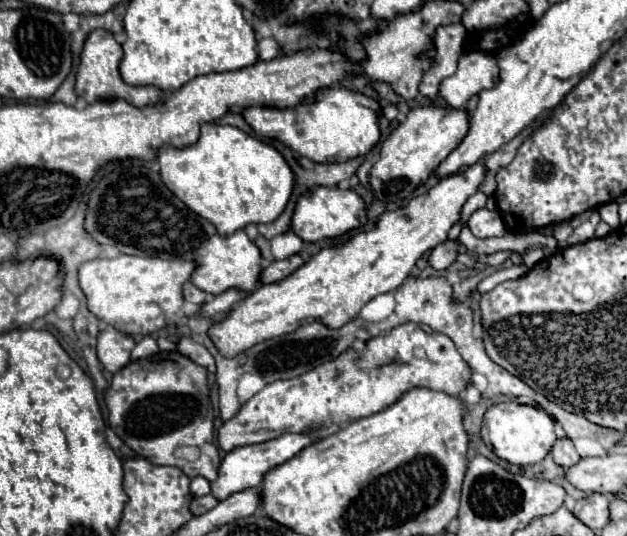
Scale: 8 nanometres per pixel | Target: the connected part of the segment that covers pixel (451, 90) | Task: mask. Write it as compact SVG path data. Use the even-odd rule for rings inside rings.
M468 51L460 57L456 73L440 83L440 97L450 107L460 109L472 95L478 95L480 91L494 87L496 81L498 65L494 55Z

